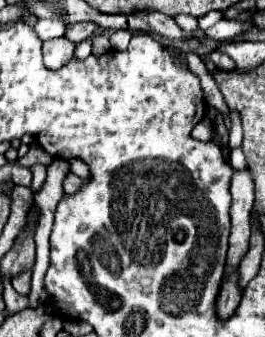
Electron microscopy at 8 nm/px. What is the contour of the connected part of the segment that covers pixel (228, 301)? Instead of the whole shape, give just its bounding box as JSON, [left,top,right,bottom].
[216,271,240,321]

